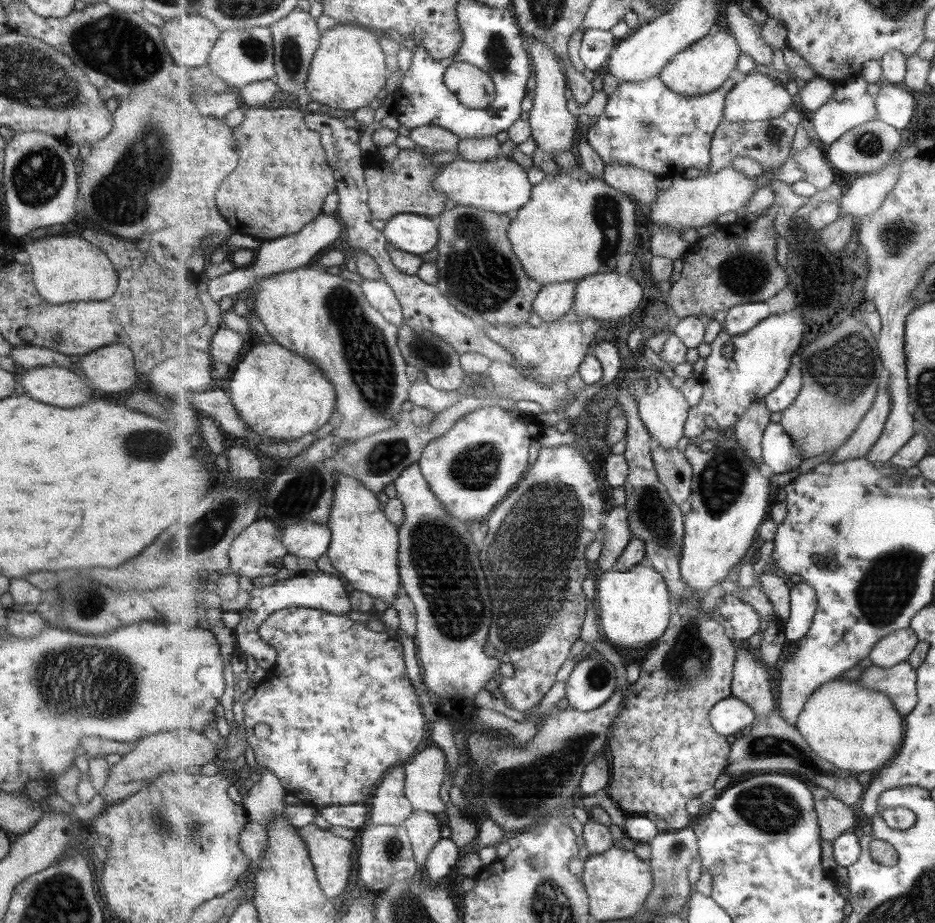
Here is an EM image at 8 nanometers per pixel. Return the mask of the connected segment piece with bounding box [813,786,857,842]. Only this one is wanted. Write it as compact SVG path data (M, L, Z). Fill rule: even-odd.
M815 787L813 789L816 798L816 809L820 818L822 838L835 842L848 830L852 830L857 824L855 812L841 799L826 788Z

